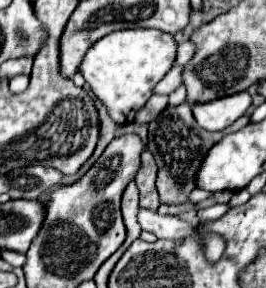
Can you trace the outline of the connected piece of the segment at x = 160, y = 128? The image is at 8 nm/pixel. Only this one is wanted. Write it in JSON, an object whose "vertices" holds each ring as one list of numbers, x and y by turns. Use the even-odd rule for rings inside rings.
{"vertices":[[182,103,178,107,168,107,160,113,156,121,148,125,148,151,154,155,158,163,158,181,156,189,160,193,160,201,164,205,184,205,190,199,190,193,196,189,194,177,198,175,198,169,206,157,206,153,224,137,230,133,236,133,238,129,246,127,250,123,250,117,244,115,236,123,232,123,228,129,220,133,210,133,200,129,200,125,194,121,192,107,188,103]]}

